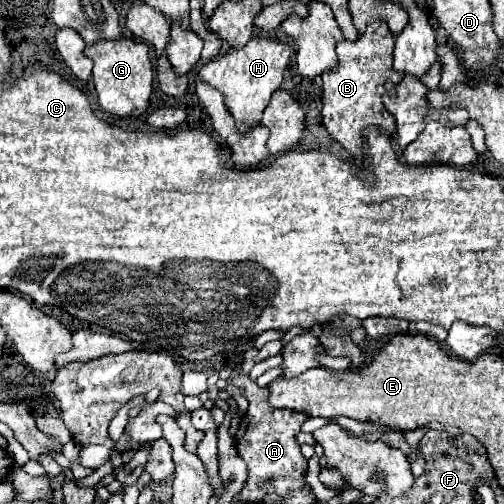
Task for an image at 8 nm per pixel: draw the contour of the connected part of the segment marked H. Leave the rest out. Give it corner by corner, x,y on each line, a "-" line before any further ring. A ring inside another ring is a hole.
252,37
244,47
236,49
230,47
224,55
218,55
210,61
206,61
198,75
208,85
216,87
226,97
226,107
236,119
236,125
242,127
242,131
250,129
252,125
260,123
260,115
264,107
270,101
270,95
280,87
284,69
292,57
294,49
288,43
274,41
270,37

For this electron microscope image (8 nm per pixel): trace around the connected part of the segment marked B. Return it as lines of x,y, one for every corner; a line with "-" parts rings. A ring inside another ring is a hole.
384,21
368,25
366,33
358,35
356,41
338,41
338,65
332,71
322,73
322,119
328,133
350,151
356,161
362,159
362,129
376,125
388,133
394,133
394,119
382,105
384,83
390,79
394,51
394,35
388,31

